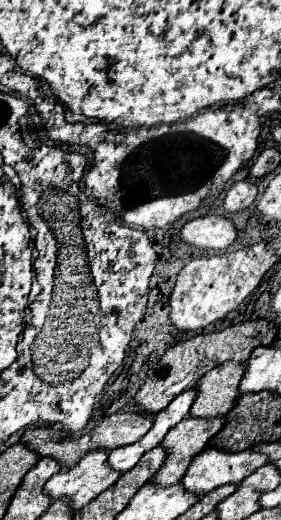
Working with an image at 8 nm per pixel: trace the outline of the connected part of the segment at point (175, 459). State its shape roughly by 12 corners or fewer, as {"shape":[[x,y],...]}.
{"shape":[[184,418],[160,444],[166,460],[150,482],[178,484],[224,418]]}

